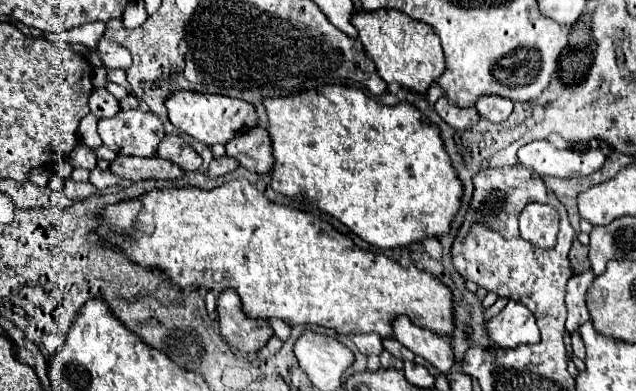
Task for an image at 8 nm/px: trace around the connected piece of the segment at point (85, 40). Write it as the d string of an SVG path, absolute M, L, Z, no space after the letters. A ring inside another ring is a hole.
M92 22L92 24L84 24L84 26L78 26L78 28L64 30L60 34L46 34L46 38L50 42L68 42L68 44L80 42L80 44L86 44L86 46L94 48L96 42L102 38L104 28L106 28L104 22Z

